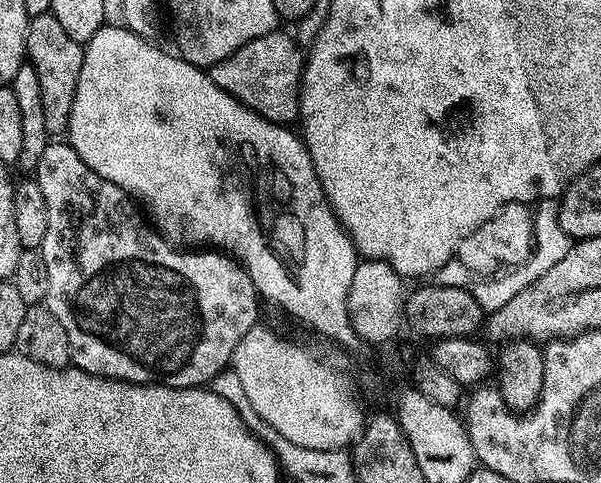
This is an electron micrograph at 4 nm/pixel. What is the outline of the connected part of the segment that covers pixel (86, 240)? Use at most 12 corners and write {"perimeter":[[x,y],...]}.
{"perimeter":[[66,141],[39,161],[45,304],[78,369],[206,387],[260,321]]}

